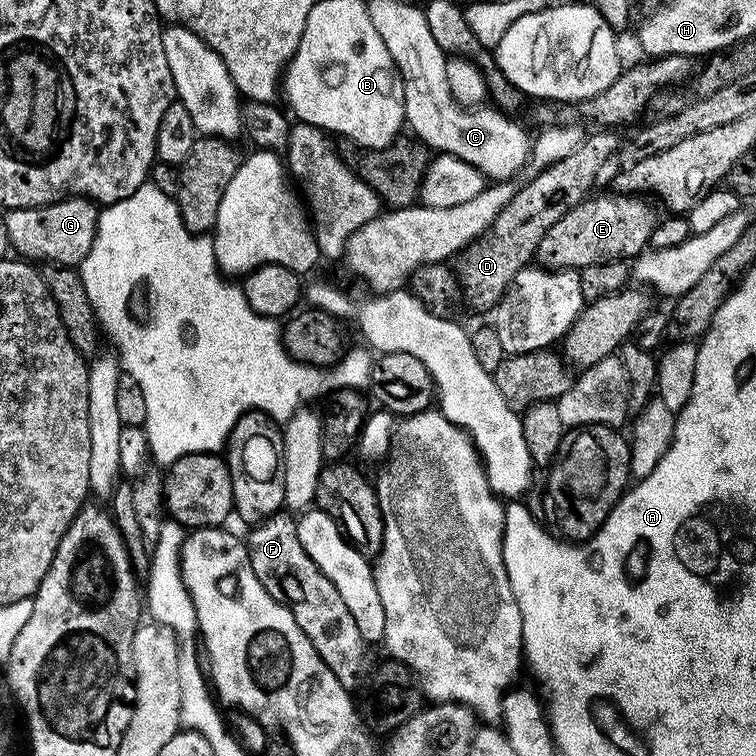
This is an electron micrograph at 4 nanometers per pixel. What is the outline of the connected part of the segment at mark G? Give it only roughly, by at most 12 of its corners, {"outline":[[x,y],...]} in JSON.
{"outline":[[82,196],[10,208],[2,227],[29,262],[76,268],[100,208]]}

